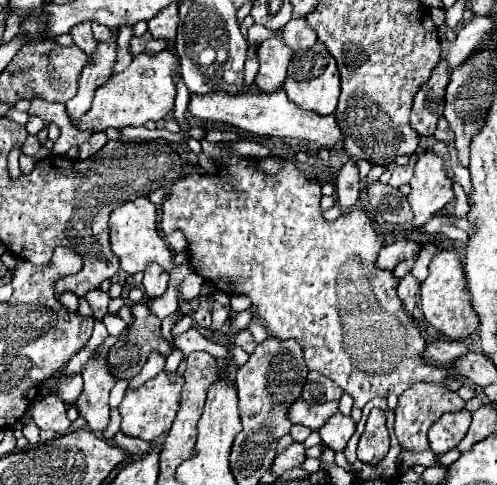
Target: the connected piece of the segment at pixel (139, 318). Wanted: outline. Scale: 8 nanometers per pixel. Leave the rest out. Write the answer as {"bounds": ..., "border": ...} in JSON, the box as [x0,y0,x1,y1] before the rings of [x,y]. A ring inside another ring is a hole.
{"bounds":[109,303,171,379],"border":[[[145,303],[133,305],[135,323],[129,327],[131,333],[121,337],[111,349],[109,359],[117,361],[113,365],[113,375],[123,379],[133,379],[145,365],[151,351],[159,351],[165,357],[171,353],[169,343],[161,337],[161,319],[151,315]]]}

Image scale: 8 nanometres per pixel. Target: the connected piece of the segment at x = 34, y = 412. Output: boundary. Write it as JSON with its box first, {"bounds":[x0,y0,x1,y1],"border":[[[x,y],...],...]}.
{"bounds":[29,395,71,433],"border":[[[49,395],[41,401],[35,401],[29,409],[35,425],[39,429],[51,429],[55,433],[67,433],[71,423],[67,419],[67,411],[65,411],[65,403],[55,397],[55,395]]]}

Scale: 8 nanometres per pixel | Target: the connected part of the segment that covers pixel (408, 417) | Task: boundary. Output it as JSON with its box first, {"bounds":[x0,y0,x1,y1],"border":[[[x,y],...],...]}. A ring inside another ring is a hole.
{"bounds":[395,383,465,451],"border":[[[417,383],[403,395],[399,395],[399,403],[395,407],[395,435],[405,451],[427,451],[427,429],[443,415],[455,413],[463,409],[465,401],[455,393],[449,391],[443,383]]]}

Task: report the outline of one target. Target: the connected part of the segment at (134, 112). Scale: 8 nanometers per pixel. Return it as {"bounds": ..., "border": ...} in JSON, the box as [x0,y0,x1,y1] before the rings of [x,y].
{"bounds":[71,51,179,131],"border":[[[161,51],[157,55],[139,53],[133,57],[133,63],[109,77],[107,83],[99,85],[93,93],[93,101],[89,111],[81,119],[71,119],[71,123],[79,131],[105,131],[109,127],[129,127],[129,125],[145,125],[147,121],[161,121],[173,111],[175,101],[175,83],[173,73],[179,71],[179,59],[171,51]]]}

